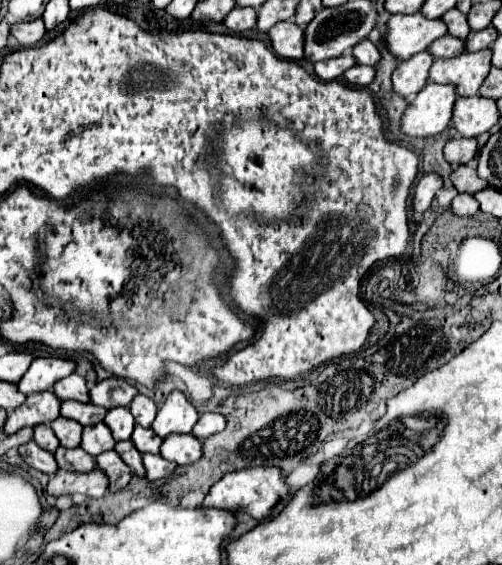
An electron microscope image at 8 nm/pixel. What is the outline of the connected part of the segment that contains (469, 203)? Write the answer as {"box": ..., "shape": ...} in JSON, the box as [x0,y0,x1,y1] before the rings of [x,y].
{"box":[450,193,478,217],"shape":[[[460,193],[460,195],[456,195],[456,197],[452,199],[450,209],[452,209],[452,213],[458,215],[458,217],[472,217],[472,215],[476,215],[476,211],[478,211],[478,203],[476,203],[476,199],[474,199],[472,195]]]}

